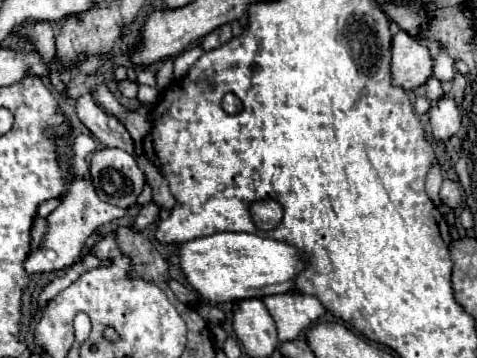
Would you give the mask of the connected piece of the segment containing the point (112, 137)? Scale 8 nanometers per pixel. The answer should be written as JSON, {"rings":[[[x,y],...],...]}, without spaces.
{"rings":[[[86,93],[76,101],[76,111],[78,111],[80,121],[92,131],[92,135],[104,147],[118,147],[134,155],[134,143],[132,143],[130,133],[124,129],[124,125],[118,119],[106,115],[102,107],[96,105],[92,93]]]}

